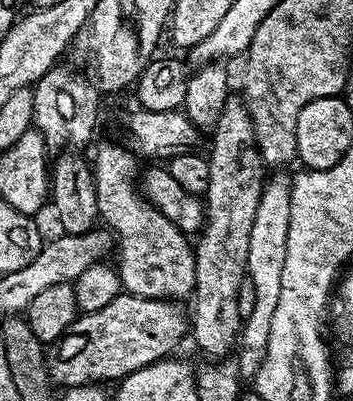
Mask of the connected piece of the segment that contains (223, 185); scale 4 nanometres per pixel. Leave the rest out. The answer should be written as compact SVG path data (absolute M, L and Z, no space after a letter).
M244 105L226 106L211 135L213 147L207 151L210 184L203 195L207 225L195 242L197 259L193 287L197 300L193 310L191 306L191 342L193 338L194 344L206 354L206 359L220 360L239 342L243 325L243 312L239 308L239 284L247 277L251 224L255 224L255 208L259 208L267 170L255 140L253 121L249 119L249 111Z

